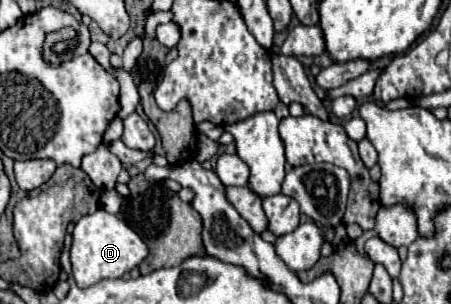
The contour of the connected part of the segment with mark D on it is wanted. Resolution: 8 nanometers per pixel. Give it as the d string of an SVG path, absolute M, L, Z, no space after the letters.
M97 209L91 215L83 215L75 223L71 245L73 279L79 287L91 287L103 279L117 279L123 273L135 269L147 257L147 253L147 245L127 223L105 209Z

